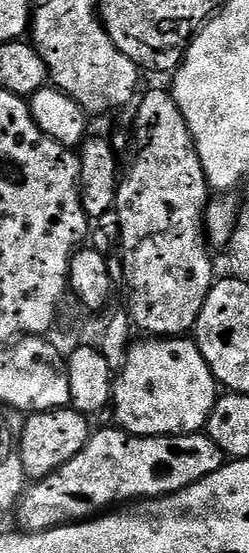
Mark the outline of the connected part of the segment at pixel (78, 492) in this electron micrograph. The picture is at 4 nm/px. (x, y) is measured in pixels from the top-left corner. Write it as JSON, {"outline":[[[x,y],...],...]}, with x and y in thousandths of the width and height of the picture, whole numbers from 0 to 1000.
{"outline":[[[474,772],[442,774],[386,774],[341,808],[309,816],[309,823],[277,830],[277,837],[261,837],[193,863],[161,863],[112,875],[68,915],[76,942],[92,948],[80,951],[104,962],[157,964],[173,957],[225,957],[233,949],[281,949],[410,929],[450,917],[542,910],[562,902],[671,899],[855,859],[904,839],[888,808],[871,808],[871,801],[855,801],[827,781],[711,783],[683,790],[534,790]]]}

